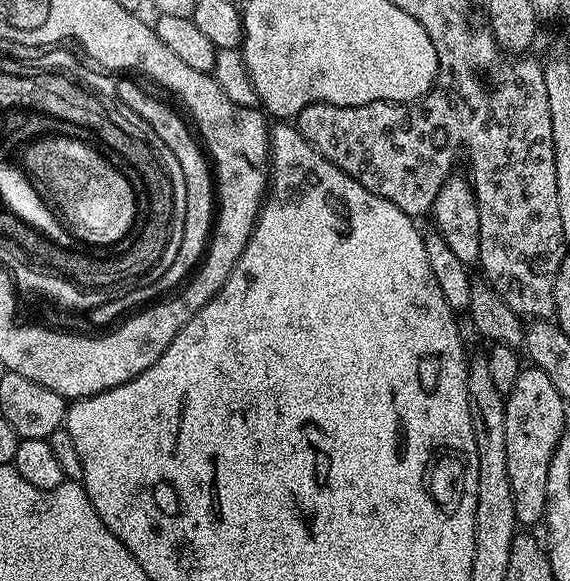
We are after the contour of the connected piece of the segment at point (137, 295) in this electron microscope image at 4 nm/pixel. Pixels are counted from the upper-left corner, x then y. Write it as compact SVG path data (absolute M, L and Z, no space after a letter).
M122 83L117 89L119 100L125 105L129 105L129 109L133 109L133 113L137 113L137 117L141 117L149 124L153 133L157 133L157 137L161 137L161 141L165 141L165 145L169 145L169 153L173 153L173 157L177 157L177 165L181 165L181 177L185 177L185 229L181 229L181 249L177 249L177 257L173 261L173 265L169 265L169 269L165 269L165 273L159 278L158 283L148 287L139 287L133 293L126 295L125 298L114 299L108 303L102 303L99 307L91 308L89 318L99 326L96 327L99 329L114 324L128 310L128 308L126 309L127 303L131 309L139 309L158 300L160 289L167 291L163 293L174 292L198 268L203 256L207 254L207 244L211 241L211 228L217 214L217 180L213 174L212 164L209 162L208 152L204 150L200 140L193 134L188 120L182 114L179 116L169 104L162 103L157 96L150 95L149 92L150 90L131 83Z

